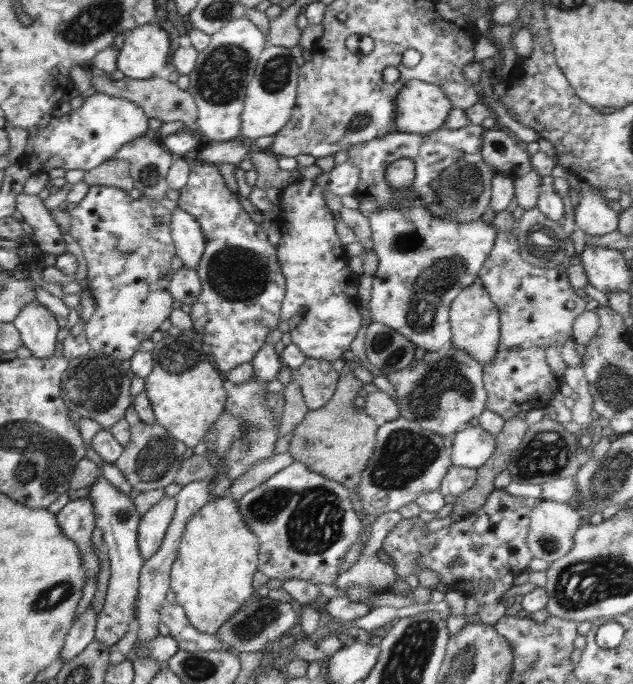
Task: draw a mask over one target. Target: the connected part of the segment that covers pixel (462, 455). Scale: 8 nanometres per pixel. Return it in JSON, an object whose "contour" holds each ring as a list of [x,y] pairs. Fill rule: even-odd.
{"contour":[[[469,425],[465,430],[456,432],[450,450],[452,465],[477,470],[492,457],[495,445],[494,436],[482,426]]]}

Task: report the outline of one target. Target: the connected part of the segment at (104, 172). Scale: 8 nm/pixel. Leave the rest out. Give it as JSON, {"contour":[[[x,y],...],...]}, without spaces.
{"contour":[[[110,158],[100,166],[87,170],[82,178],[84,184],[92,186],[102,184],[110,187],[121,188],[124,191],[131,191],[134,188],[134,179],[129,173],[129,164],[124,160]]]}

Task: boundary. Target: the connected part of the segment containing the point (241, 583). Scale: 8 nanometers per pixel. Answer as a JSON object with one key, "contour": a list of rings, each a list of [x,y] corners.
{"contour":[[[234,497],[210,498],[187,522],[171,568],[170,588],[198,632],[216,634],[246,599],[255,597],[252,577],[257,571],[258,546],[258,538],[246,525]]]}

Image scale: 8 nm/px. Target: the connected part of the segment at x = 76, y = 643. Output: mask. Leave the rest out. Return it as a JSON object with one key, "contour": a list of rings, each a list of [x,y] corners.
{"contour":[[[88,607],[70,627],[64,640],[64,648],[60,652],[60,658],[64,662],[80,654],[92,640],[95,640],[95,628],[98,614],[92,607]]]}

